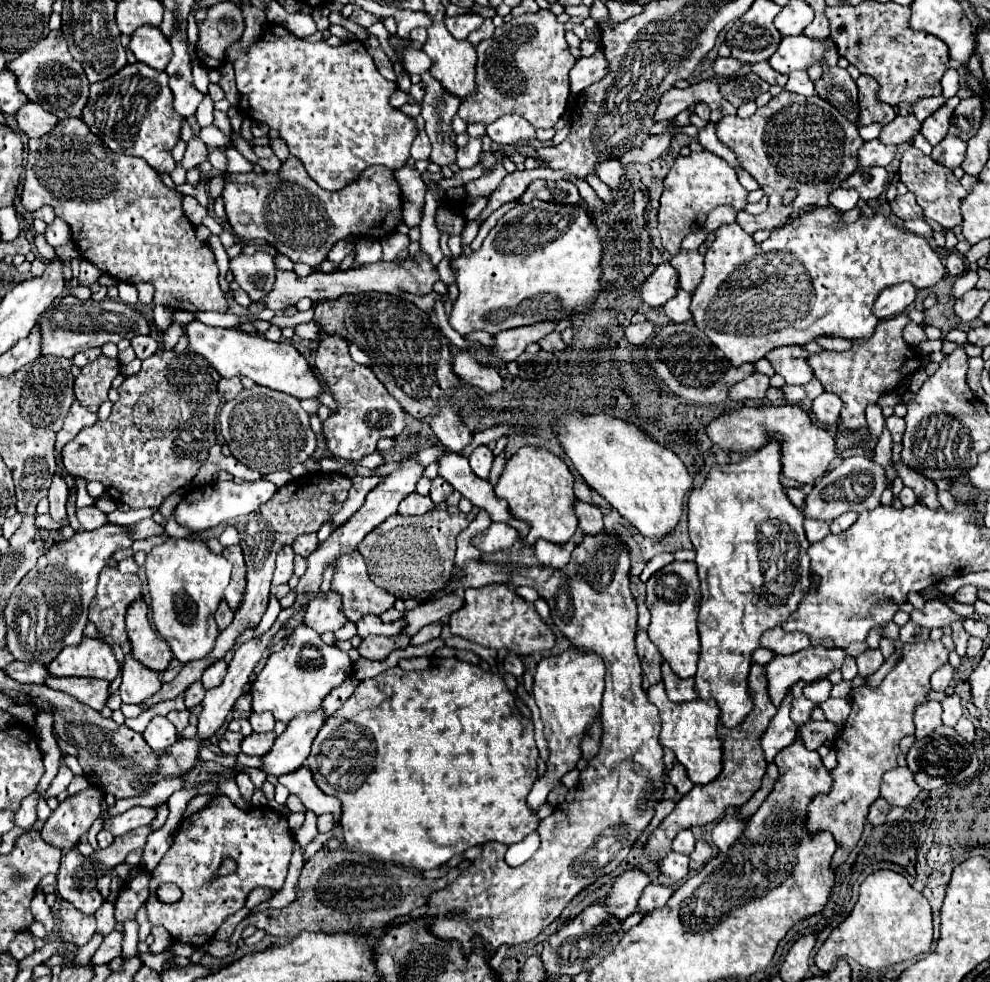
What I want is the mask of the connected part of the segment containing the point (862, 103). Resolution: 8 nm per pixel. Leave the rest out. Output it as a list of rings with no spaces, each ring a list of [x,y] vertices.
[[[865,87],[859,89],[859,117],[857,117],[857,127],[871,125],[871,123],[881,123],[887,125],[895,119],[895,109],[891,105],[883,105],[881,101],[875,101],[875,93],[867,91]]]

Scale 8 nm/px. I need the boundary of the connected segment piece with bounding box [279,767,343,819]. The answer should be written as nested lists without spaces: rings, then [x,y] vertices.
[[[307,767],[297,769],[295,773],[287,773],[279,777],[279,783],[285,785],[289,789],[289,793],[297,795],[303,805],[313,811],[315,815],[323,815],[323,813],[331,813],[335,815],[335,819],[343,813],[343,805],[339,803],[339,799],[325,795],[313,781],[311,771]]]

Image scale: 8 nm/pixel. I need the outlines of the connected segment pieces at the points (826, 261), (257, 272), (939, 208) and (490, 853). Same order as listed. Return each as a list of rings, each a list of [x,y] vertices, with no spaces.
[[[817,207],[811,213],[801,215],[799,219],[795,219],[793,223],[785,225],[783,229],[773,231],[765,241],[757,243],[753,241],[753,237],[749,233],[745,233],[737,223],[731,225],[721,225],[715,231],[715,241],[709,245],[709,251],[705,255],[705,273],[701,283],[697,285],[697,289],[693,291],[693,303],[691,303],[691,313],[693,313],[693,321],[699,329],[703,329],[703,333],[707,333],[707,337],[725,353],[725,357],[731,361],[731,365],[741,367],[745,363],[755,363],[759,359],[763,359],[771,349],[781,347],[781,345],[805,345],[809,341],[815,341],[817,337],[843,337],[843,339],[861,339],[861,337],[871,337],[877,325],[877,317],[871,313],[873,301],[877,299],[877,295],[895,283],[903,283],[909,281],[911,285],[915,285],[917,289],[923,287],[931,287],[937,281],[941,281],[945,277],[945,267],[943,261],[939,259],[939,255],[933,251],[933,247],[929,245],[929,241],[921,235],[915,235],[911,231],[899,229],[893,225],[893,221],[889,217],[885,217],[883,213],[875,213],[873,217],[867,215],[859,215],[859,219],[855,223],[845,223],[839,215],[839,211],[835,207]]]
[[[257,251],[253,255],[239,253],[237,257],[229,259],[229,269],[233,271],[239,287],[245,289],[253,301],[265,297],[275,283],[273,257],[265,251]]]
[[[909,145],[901,155],[899,171],[901,171],[901,181],[907,185],[907,189],[911,193],[915,193],[919,205],[923,207],[925,217],[937,221],[939,225],[943,225],[947,229],[953,229],[955,225],[961,225],[961,201],[963,201],[963,197],[967,197],[967,191],[963,189],[963,185],[953,175],[951,169],[939,165],[931,157],[923,155],[917,147]]]
[[[601,533],[599,537],[583,537],[583,541],[575,547],[571,561],[561,569],[544,566],[525,566],[519,563],[491,563],[483,559],[473,559],[463,565],[465,577],[457,579],[459,567],[453,567],[451,583],[447,591],[459,591],[469,587],[483,585],[531,585],[551,607],[551,619],[557,629],[583,653],[593,651],[599,655],[607,667],[605,677],[605,693],[601,703],[601,751],[587,763],[587,769],[579,775],[577,795],[571,803],[561,803],[555,807],[547,819],[539,821],[541,847],[539,851],[519,867],[509,867],[505,863],[507,847],[503,843],[485,843],[481,853],[473,859],[473,863],[461,871],[461,875],[449,883],[449,887],[441,891],[433,891],[427,897],[427,917],[435,917],[431,923],[431,933],[445,941],[459,941],[461,951],[469,957],[473,949],[473,937],[481,937],[483,949],[487,955],[493,955],[501,945],[521,945],[533,941],[547,925],[557,919],[563,909],[571,903],[571,899],[593,885],[601,875],[609,875],[631,851],[637,837],[645,831],[655,815],[655,807],[663,801],[665,793],[665,763],[663,763],[663,747],[659,745],[661,719],[645,697],[641,689],[641,661],[635,651],[635,631],[637,631],[637,605],[629,589],[629,551],[617,535]]]

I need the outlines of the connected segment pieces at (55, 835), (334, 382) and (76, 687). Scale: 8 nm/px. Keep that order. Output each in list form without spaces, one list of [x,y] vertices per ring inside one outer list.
[[[95,787],[69,795],[45,821],[41,837],[63,851],[75,847],[79,837],[85,835],[101,815],[101,801],[103,791]]]
[[[329,335],[321,339],[315,367],[331,389],[335,401],[339,403],[339,409],[331,413],[329,419],[323,423],[323,435],[327,437],[327,445],[333,457],[363,459],[377,449],[377,441],[381,437],[397,437],[403,431],[405,411],[387,393],[387,389],[383,389],[383,383],[369,367],[357,365],[351,359],[347,341],[343,337]]]
[[[47,677],[45,685],[63,691],[77,701],[89,705],[95,711],[101,711],[105,707],[105,701],[109,697],[109,683],[107,681],[95,681],[95,679],[83,679],[83,677]]]

